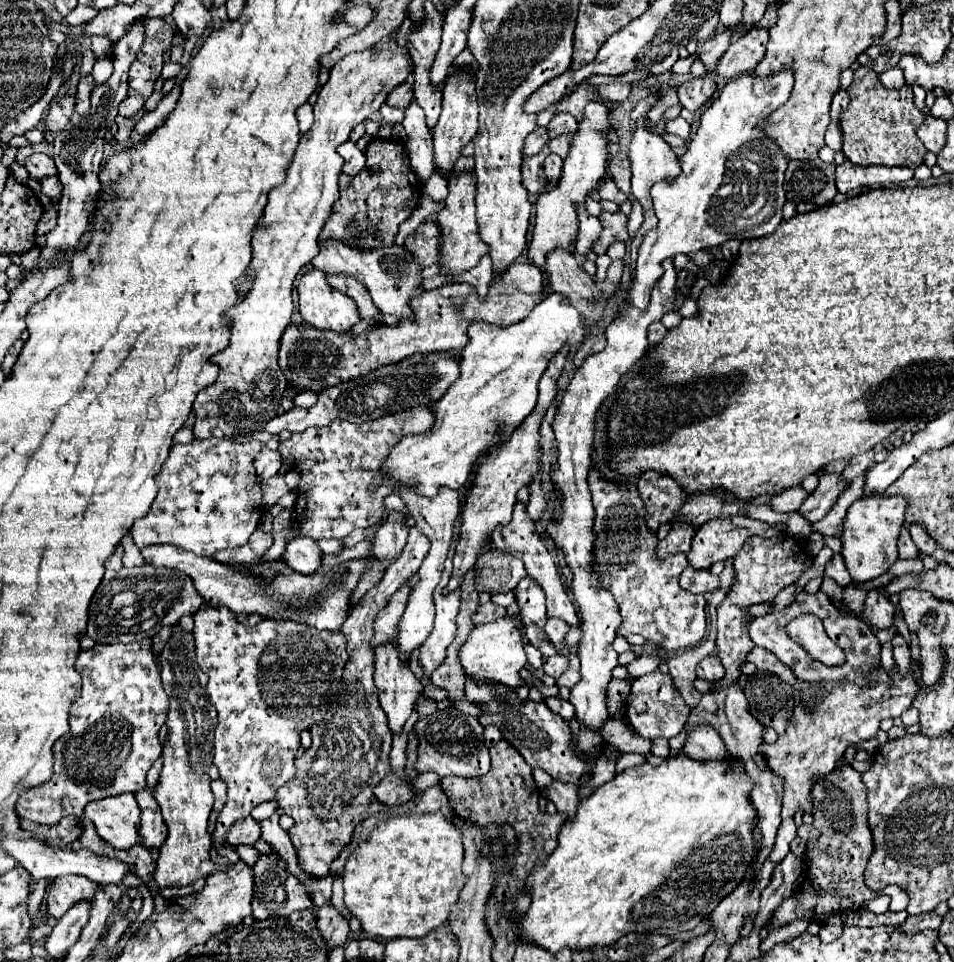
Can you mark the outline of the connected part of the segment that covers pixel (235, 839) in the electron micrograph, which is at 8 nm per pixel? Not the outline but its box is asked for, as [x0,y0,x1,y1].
[227,818,261,846]

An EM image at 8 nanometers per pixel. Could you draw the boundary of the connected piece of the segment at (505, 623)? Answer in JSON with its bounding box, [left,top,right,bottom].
[459,612,529,688]

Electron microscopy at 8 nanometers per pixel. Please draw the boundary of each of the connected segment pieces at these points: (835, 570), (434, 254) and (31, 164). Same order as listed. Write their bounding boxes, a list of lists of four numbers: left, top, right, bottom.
[[825,554,853,586],[405,222,441,266],[25,152,57,180]]

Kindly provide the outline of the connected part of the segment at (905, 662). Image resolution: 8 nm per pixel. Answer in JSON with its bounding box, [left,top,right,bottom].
[891,636,911,676]

